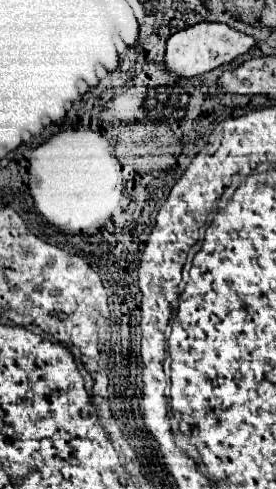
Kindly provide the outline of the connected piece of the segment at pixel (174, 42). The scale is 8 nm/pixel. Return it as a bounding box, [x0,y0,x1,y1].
[165,22,255,78]

